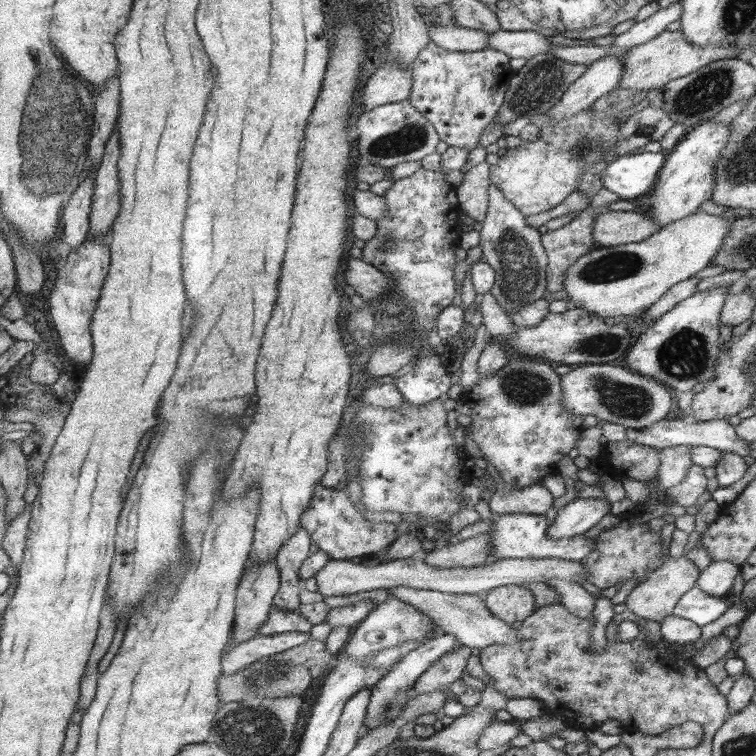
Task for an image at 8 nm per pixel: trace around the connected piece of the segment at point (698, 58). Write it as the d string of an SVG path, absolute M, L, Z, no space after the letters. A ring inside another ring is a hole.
M666 30L645 44L636 46L622 55L623 73L619 86L623 89L637 90L645 94L649 90L664 87L665 84L675 78L688 76L691 72L703 68L703 66L715 60L736 59L736 56L740 54L745 53L742 50L737 50L734 43L716 47L708 46L702 49L688 43L682 30L676 30L675 32Z

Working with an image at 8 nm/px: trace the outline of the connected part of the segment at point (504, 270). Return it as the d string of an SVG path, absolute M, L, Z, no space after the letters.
M490 184L489 208L487 218L482 223L479 245L483 257L494 269L495 278L493 287L489 290L498 304L511 313L523 304L543 297L547 290L546 267L548 257L541 243L541 232L528 226L525 214L522 214L514 204L504 198L505 194L499 188Z

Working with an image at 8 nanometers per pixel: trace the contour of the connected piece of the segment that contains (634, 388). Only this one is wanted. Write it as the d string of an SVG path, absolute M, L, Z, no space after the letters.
M588 364L565 368L562 378L562 403L572 415L595 416L596 419L624 428L654 426L673 415L673 392L666 385L635 374L625 367L610 364Z

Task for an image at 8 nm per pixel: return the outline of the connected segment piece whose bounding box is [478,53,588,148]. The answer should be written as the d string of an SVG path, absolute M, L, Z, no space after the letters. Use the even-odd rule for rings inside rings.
M542 53L529 58L526 64L516 71L509 78L509 88L505 92L505 101L501 104L501 110L497 117L490 123L486 134L482 135L482 142L478 146L485 148L488 144L494 144L504 136L502 126L509 122L518 120L520 116L531 117L537 114L544 114L553 104L556 104L566 89L572 84L586 69L587 65L568 64L554 56L547 56Z

